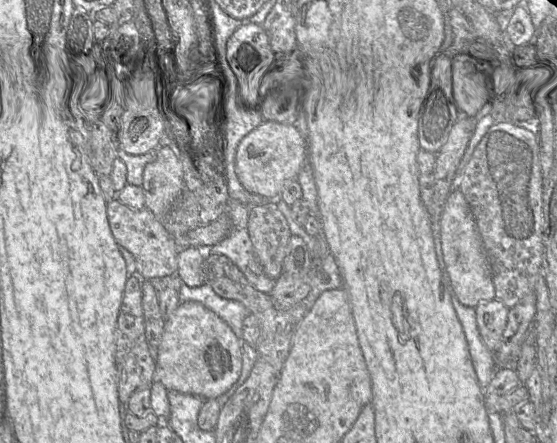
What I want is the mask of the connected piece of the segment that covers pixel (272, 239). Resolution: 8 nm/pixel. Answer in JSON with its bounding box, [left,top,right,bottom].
[247,204,292,281]

